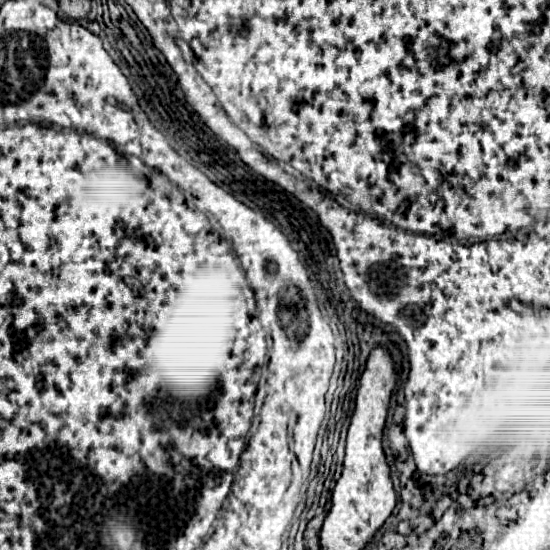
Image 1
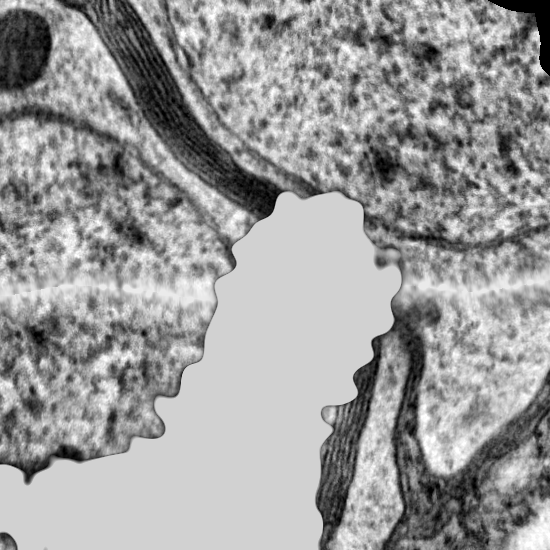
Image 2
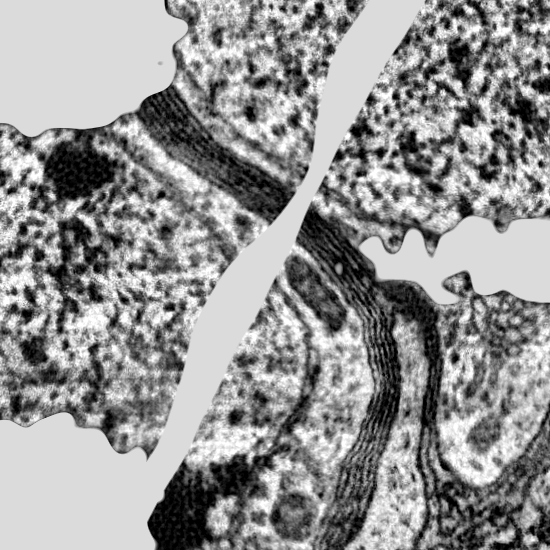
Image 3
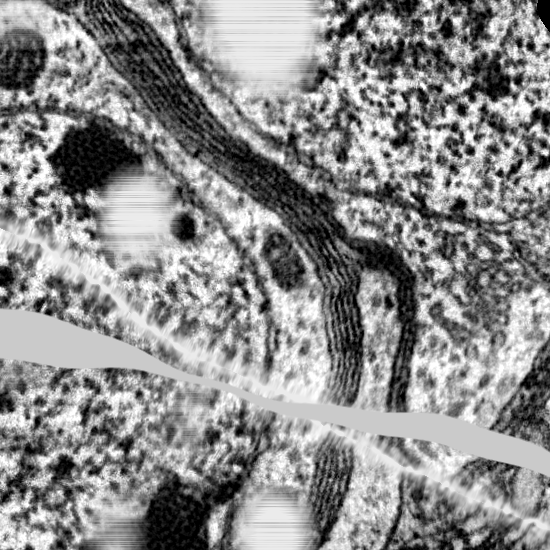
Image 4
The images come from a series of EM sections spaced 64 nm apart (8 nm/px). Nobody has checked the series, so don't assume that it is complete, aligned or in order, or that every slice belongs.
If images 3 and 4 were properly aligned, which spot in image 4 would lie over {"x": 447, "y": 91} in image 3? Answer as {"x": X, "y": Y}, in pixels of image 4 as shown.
{"x": 423, "y": 66}

